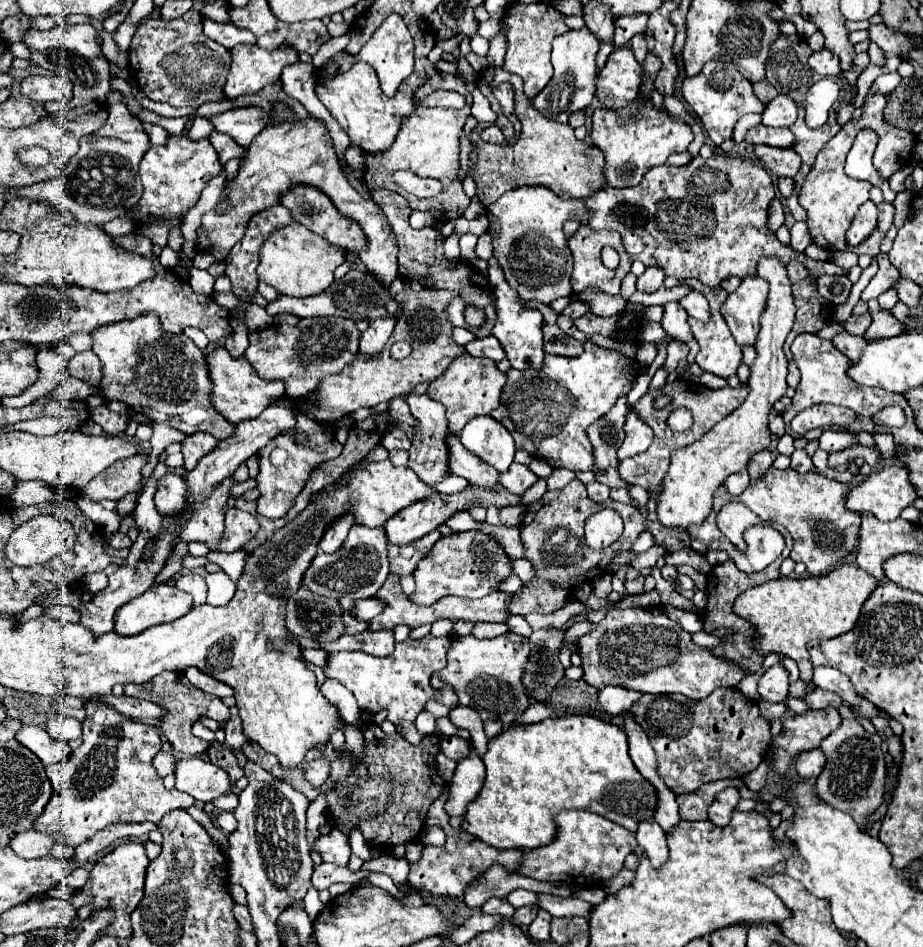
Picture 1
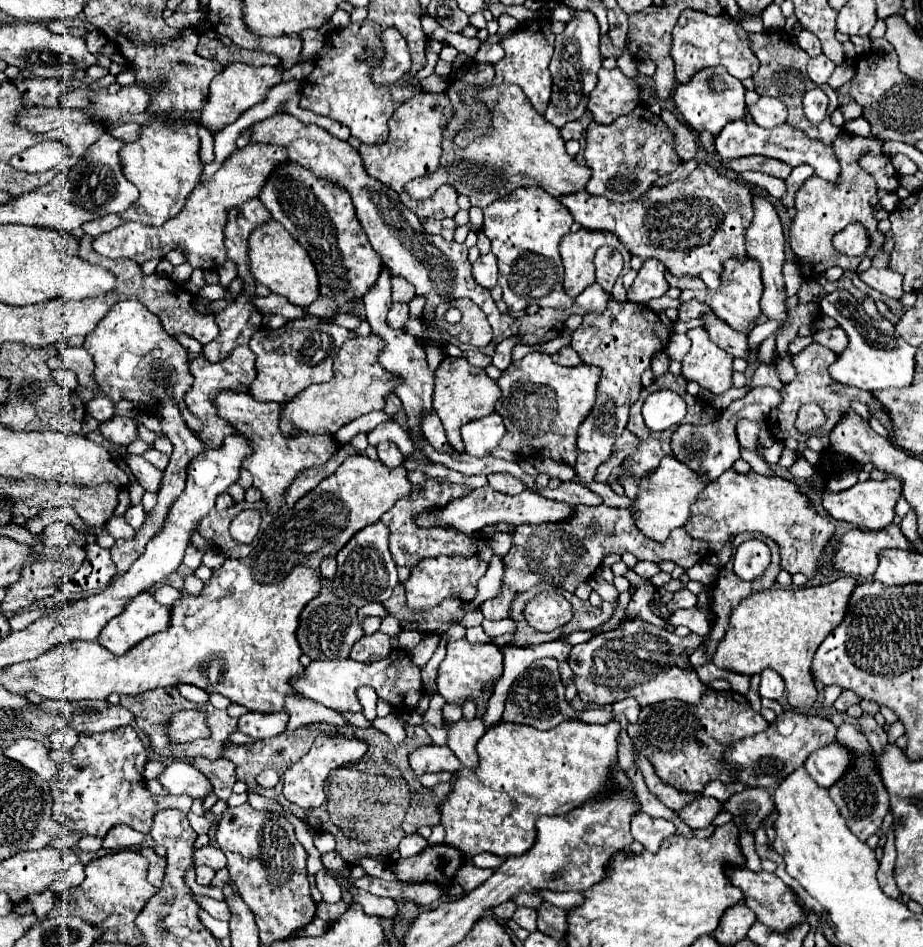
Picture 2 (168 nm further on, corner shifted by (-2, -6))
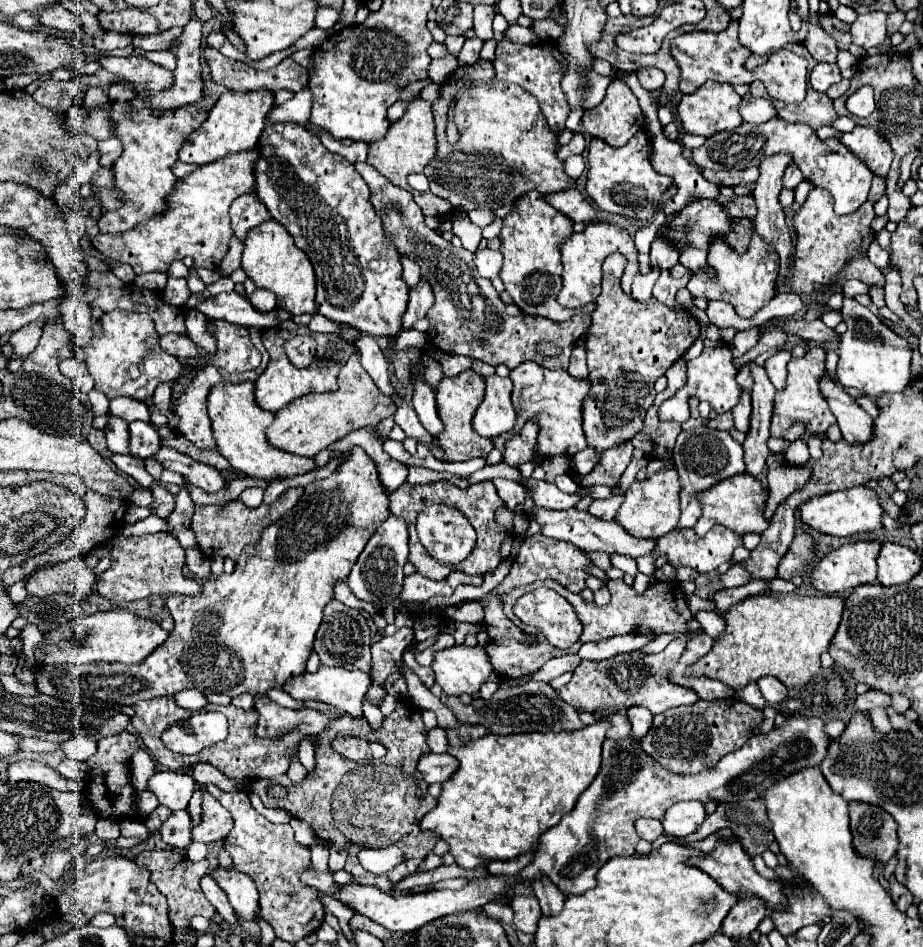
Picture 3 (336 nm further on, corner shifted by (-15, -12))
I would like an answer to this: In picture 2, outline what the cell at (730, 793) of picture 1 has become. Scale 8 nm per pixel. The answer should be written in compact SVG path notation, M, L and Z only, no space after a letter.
M701 797L699 801L687 805L683 811L679 811L681 819L695 829L705 829L709 825L713 825L715 817L723 811L723 803L711 797Z

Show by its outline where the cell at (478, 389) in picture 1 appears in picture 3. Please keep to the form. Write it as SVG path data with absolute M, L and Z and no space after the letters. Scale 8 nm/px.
M466 369L456 377L444 377L438 383L436 409L444 423L444 431L436 435L436 445L444 449L442 461L468 461L472 457L486 457L492 451L492 443L488 439L476 439L476 433L472 431L472 417L482 399L484 399L484 377L480 377L472 369Z

